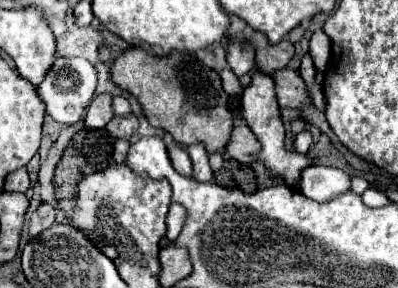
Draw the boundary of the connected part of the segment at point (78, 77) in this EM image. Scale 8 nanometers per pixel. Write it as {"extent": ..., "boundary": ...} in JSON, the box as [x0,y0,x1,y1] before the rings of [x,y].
{"extent":[38,56,96,124],"boundary":[[[56,56],[54,66],[46,72],[44,80],[38,84],[38,96],[46,104],[46,114],[60,124],[74,124],[84,116],[86,106],[90,104],[96,90],[96,70],[86,58],[66,58]]]}

